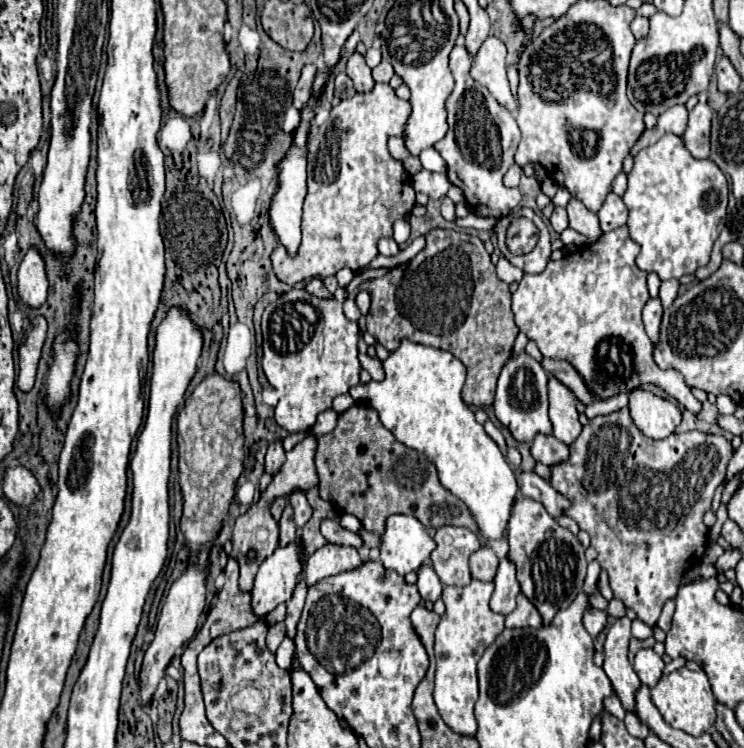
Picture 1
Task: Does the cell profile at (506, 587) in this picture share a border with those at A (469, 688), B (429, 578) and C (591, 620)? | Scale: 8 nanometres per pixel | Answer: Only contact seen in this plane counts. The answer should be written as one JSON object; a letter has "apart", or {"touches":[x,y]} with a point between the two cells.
{"A":{"touches":[489,604]},"B":"apart","C":"apart"}

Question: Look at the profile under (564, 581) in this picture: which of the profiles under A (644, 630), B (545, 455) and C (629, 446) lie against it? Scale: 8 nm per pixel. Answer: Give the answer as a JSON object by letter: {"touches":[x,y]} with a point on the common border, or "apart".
{"A":"apart","B":"apart","C":{"touches":[541,503]}}

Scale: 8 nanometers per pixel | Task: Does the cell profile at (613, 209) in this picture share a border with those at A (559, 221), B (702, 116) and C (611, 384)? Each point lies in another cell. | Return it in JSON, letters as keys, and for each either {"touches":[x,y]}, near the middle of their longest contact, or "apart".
{"A":"apart","B":"apart","C":{"touches":[614,229]}}

